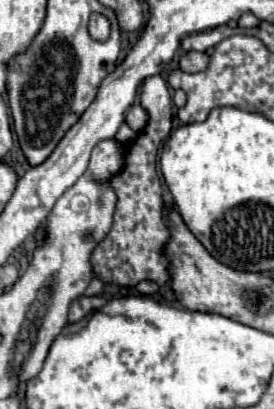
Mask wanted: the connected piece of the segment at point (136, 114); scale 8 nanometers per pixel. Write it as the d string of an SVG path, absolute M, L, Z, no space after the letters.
M133 104L127 112L127 124L133 128L133 130L141 130L145 124L147 124L147 112L139 106L139 104Z

